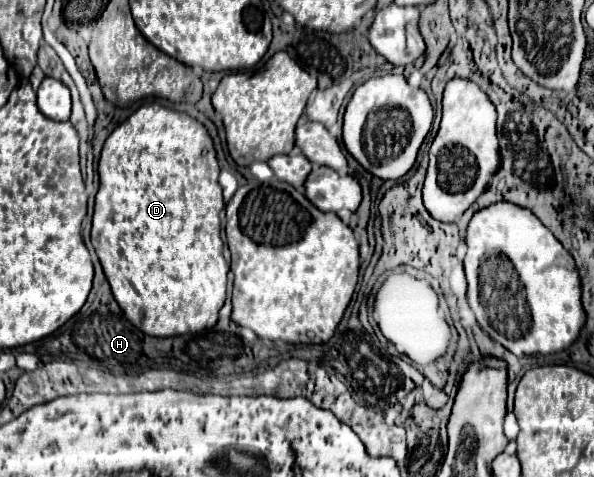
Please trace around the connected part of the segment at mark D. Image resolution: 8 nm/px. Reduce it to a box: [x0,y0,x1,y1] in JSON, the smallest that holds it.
[92,103,230,337]

